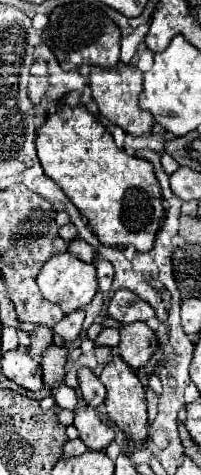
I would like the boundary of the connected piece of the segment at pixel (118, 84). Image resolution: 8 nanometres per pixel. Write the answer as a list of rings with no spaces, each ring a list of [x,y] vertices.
[[[116,64],[116,68],[98,68],[98,66],[92,66],[90,68],[90,76],[88,76],[88,84],[92,88],[92,98],[94,102],[98,104],[98,110],[100,114],[124,128],[128,134],[148,134],[152,124],[154,124],[154,118],[150,116],[150,112],[144,112],[140,106],[138,106],[138,98],[140,98],[140,92],[142,92],[142,72],[134,66],[134,64]]]

